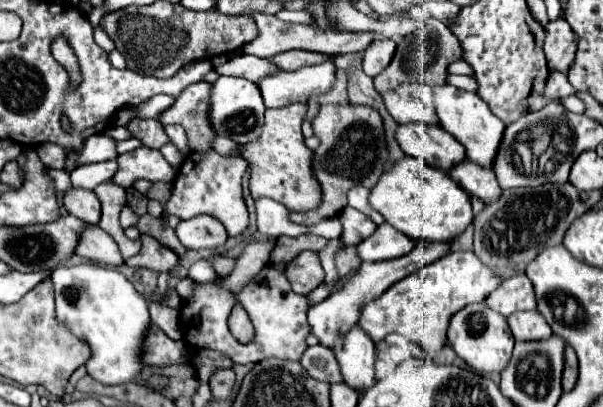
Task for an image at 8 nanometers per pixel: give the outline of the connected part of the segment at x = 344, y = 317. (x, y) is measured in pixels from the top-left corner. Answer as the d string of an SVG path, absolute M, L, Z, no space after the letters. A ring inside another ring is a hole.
M417 241L413 251L403 255L403 257L397 257L397 259L391 259L391 261L383 261L383 263L361 263L357 275L353 275L351 281L341 291L333 293L325 301L321 301L321 303L317 303L317 305L313 305L309 309L307 319L309 319L311 335L315 335L321 345L333 347L335 341L359 321L359 309L361 309L363 303L371 301L377 295L381 295L385 289L391 287L391 283L407 277L409 273L415 273L415 271L423 269L423 265L429 265L429 263L439 259L439 257L443 257L445 251L447 251L447 243L428 244L426 241Z

